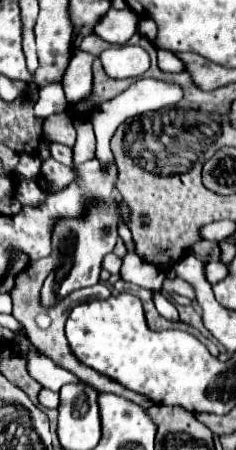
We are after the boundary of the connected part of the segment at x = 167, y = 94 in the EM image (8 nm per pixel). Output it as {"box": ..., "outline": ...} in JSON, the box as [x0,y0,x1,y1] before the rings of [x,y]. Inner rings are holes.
{"box":[90,78,183,164],"outline":[[[145,78],[145,80],[133,82],[125,92],[117,94],[109,102],[103,102],[103,104],[92,111],[90,117],[97,140],[95,157],[99,158],[101,162],[107,162],[107,164],[111,162],[113,154],[111,154],[111,148],[109,148],[109,140],[115,134],[115,130],[119,128],[119,124],[123,124],[127,118],[175,106],[181,98],[183,98],[183,88],[179,84],[175,84],[175,82],[163,82],[163,80],[155,80],[155,78]]]}

